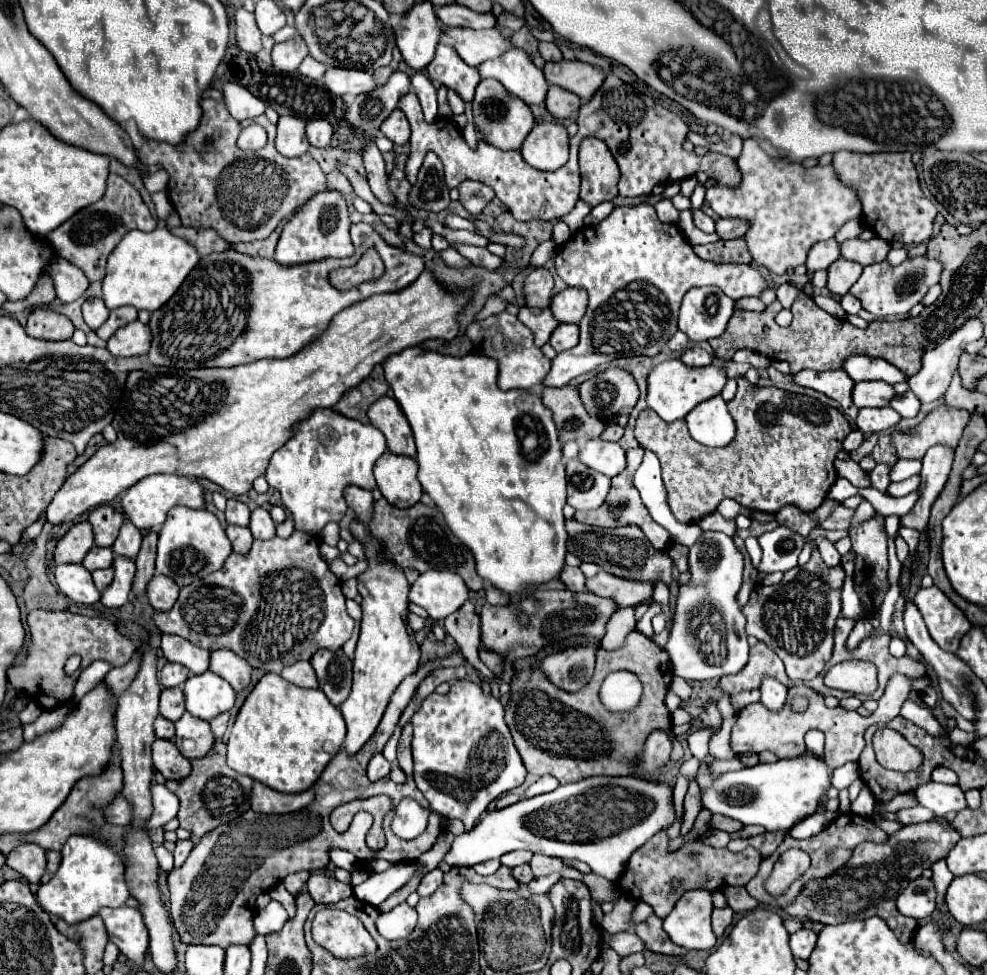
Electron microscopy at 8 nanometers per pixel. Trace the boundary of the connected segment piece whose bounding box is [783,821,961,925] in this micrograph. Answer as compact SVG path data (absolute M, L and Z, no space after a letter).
M935 821L901 827L897 833L893 833L893 847L887 841L859 843L853 849L847 865L825 879L811 879L797 899L783 911L787 911L791 917L807 917L821 925L839 925L847 919L867 919L879 915L883 909L895 909L899 891L903 891L911 879L917 879L923 869L929 869L935 863L935 857L947 857L949 849L953 849L959 839L959 833Z

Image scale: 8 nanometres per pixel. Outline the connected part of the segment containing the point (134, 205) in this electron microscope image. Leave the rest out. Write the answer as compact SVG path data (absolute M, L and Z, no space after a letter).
M109 175L107 191L99 203L93 203L91 207L75 213L67 223L59 225L55 231L47 233L45 241L51 245L51 249L61 255L63 259L71 261L73 265L81 267L91 281L101 281L105 277L105 265L109 253L117 247L117 243L123 239L125 233L139 229L139 231L153 231L157 227L157 221L151 217L147 205L143 203L141 195L119 175Z

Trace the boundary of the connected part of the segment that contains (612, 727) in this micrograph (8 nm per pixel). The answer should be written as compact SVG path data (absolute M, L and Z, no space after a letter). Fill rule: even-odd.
M631 631L623 647L597 651L597 667L593 679L577 693L555 687L541 669L515 671L511 679L511 699L505 707L505 721L511 729L517 751L531 775L553 775L561 785L591 775L625 777L637 771L639 755L651 731L661 729L673 743L671 761L683 757L683 747L671 731L671 713L663 699L671 683L671 663L667 653L639 631ZM613 671L631 671L643 683L643 695L633 711L611 713L599 699L603 679Z

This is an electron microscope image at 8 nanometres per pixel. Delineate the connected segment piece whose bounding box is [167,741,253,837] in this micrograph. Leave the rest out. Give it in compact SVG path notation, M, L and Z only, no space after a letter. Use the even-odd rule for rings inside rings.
M217 741L213 749L201 757L191 761L193 771L183 781L167 781L167 787L179 797L181 807L177 813L177 819L181 821L181 827L187 829L193 837L203 837L207 831L225 825L245 811L249 811L249 797L253 781L245 775L239 775L237 771L231 771L225 763L225 745Z

